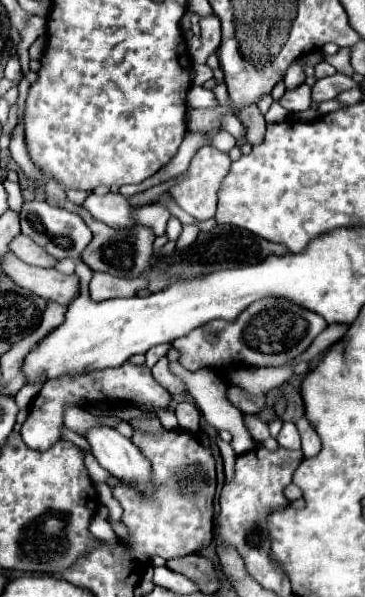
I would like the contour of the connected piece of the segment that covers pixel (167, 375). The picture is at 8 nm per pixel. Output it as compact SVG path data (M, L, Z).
M161 357L159 363L153 367L153 377L157 379L157 383L161 383L169 393L179 395L179 393L187 393L187 385L169 369L169 357Z

